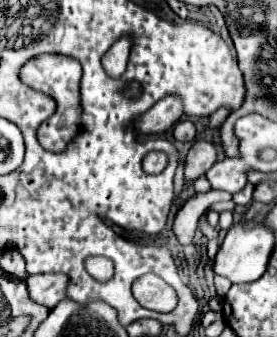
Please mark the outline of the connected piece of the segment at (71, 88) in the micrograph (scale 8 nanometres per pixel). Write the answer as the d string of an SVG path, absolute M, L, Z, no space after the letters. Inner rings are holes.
M39 55L35 59L31 59L29 63L23 65L21 69L21 79L31 85L37 91L43 91L47 95L51 95L57 101L57 111L55 115L51 115L45 123L41 123L41 127L37 129L37 137L39 143L47 149L47 151L63 151L67 147L67 143L79 133L79 84L82 76L82 67L75 59L71 57L63 57L63 55Z

